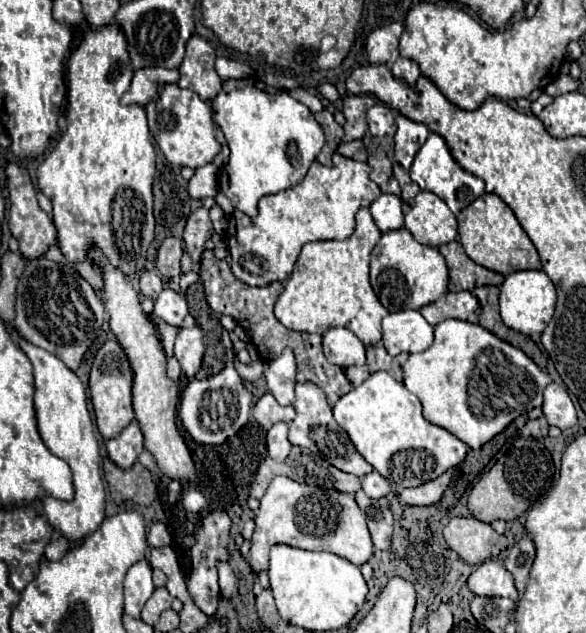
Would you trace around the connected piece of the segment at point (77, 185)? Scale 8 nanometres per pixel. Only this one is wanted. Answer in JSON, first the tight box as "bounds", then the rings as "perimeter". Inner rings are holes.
{"bounds":[36,23,156,277],"perimeter":[[[116,23],[90,29],[80,45],[70,53],[68,65],[68,113],[66,133],[58,139],[52,153],[38,165],[36,177],[40,191],[54,205],[54,225],[58,231],[58,245],[68,261],[88,259],[88,249],[100,247],[108,261],[132,277],[134,271],[144,269],[148,245],[154,239],[152,215],[152,181],[156,173],[156,153],[152,135],[146,125],[146,111],[140,105],[120,105],[120,97],[128,91],[134,77],[130,65],[126,35]]]}

